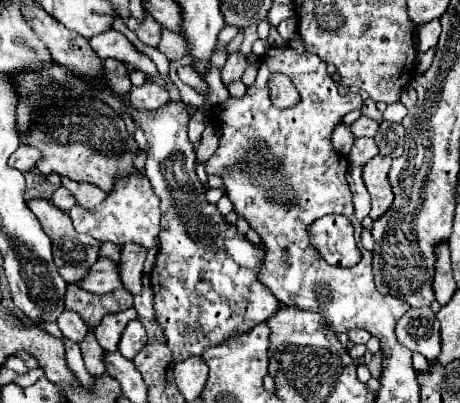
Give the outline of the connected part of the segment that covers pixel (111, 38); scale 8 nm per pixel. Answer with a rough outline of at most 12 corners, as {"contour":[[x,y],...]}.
{"contour":[[122,32],[92,36],[92,50],[102,60],[118,58],[152,78],[154,62],[140,54]]}

